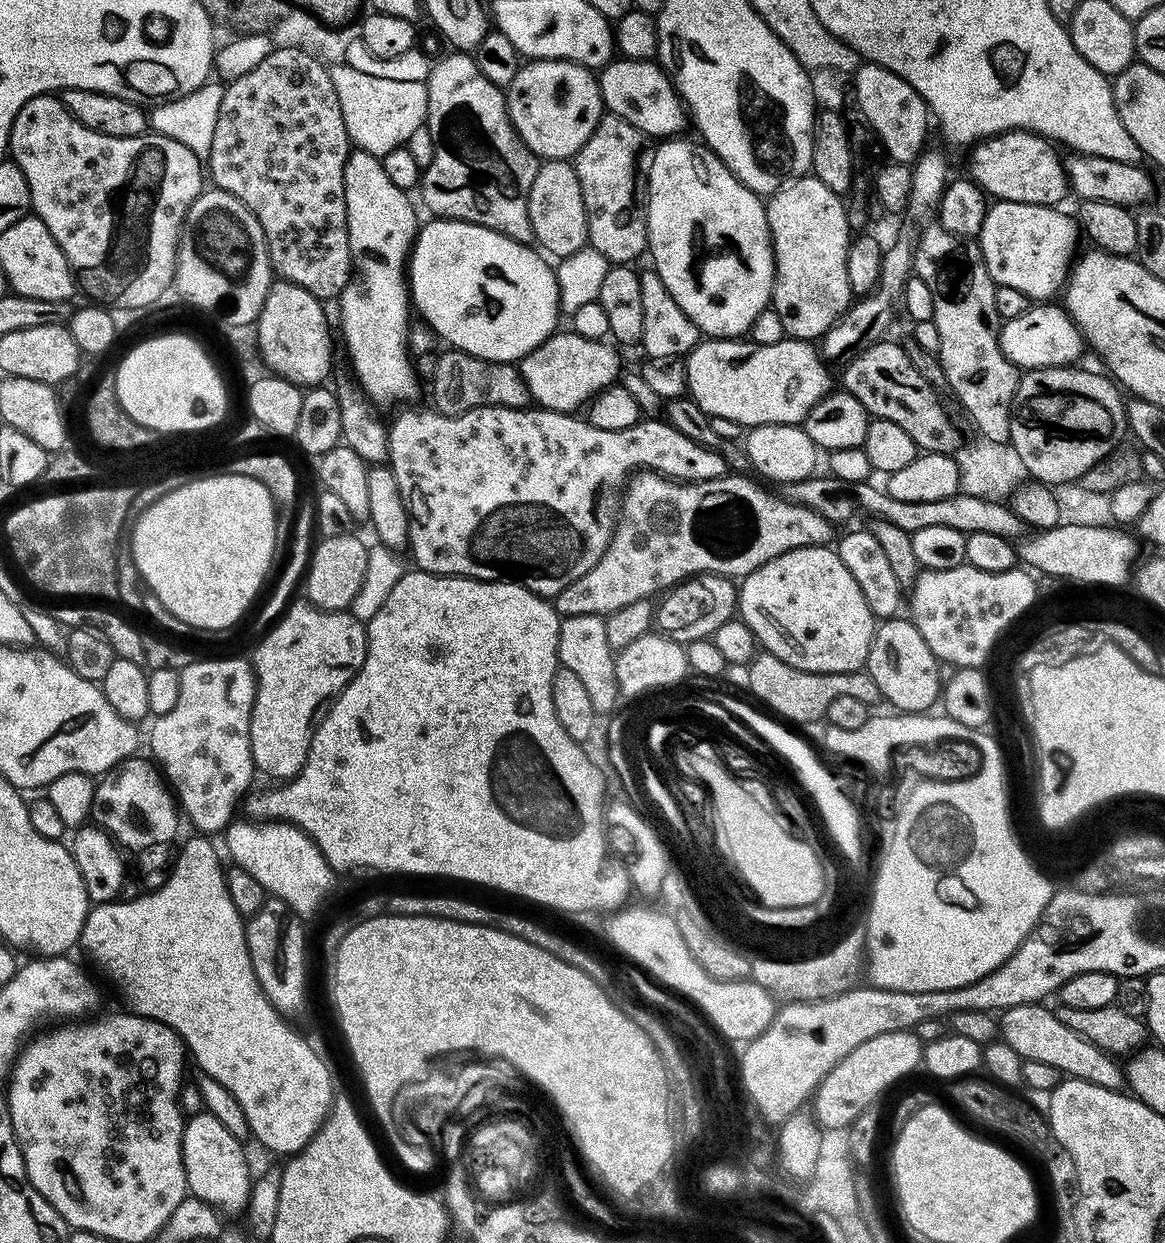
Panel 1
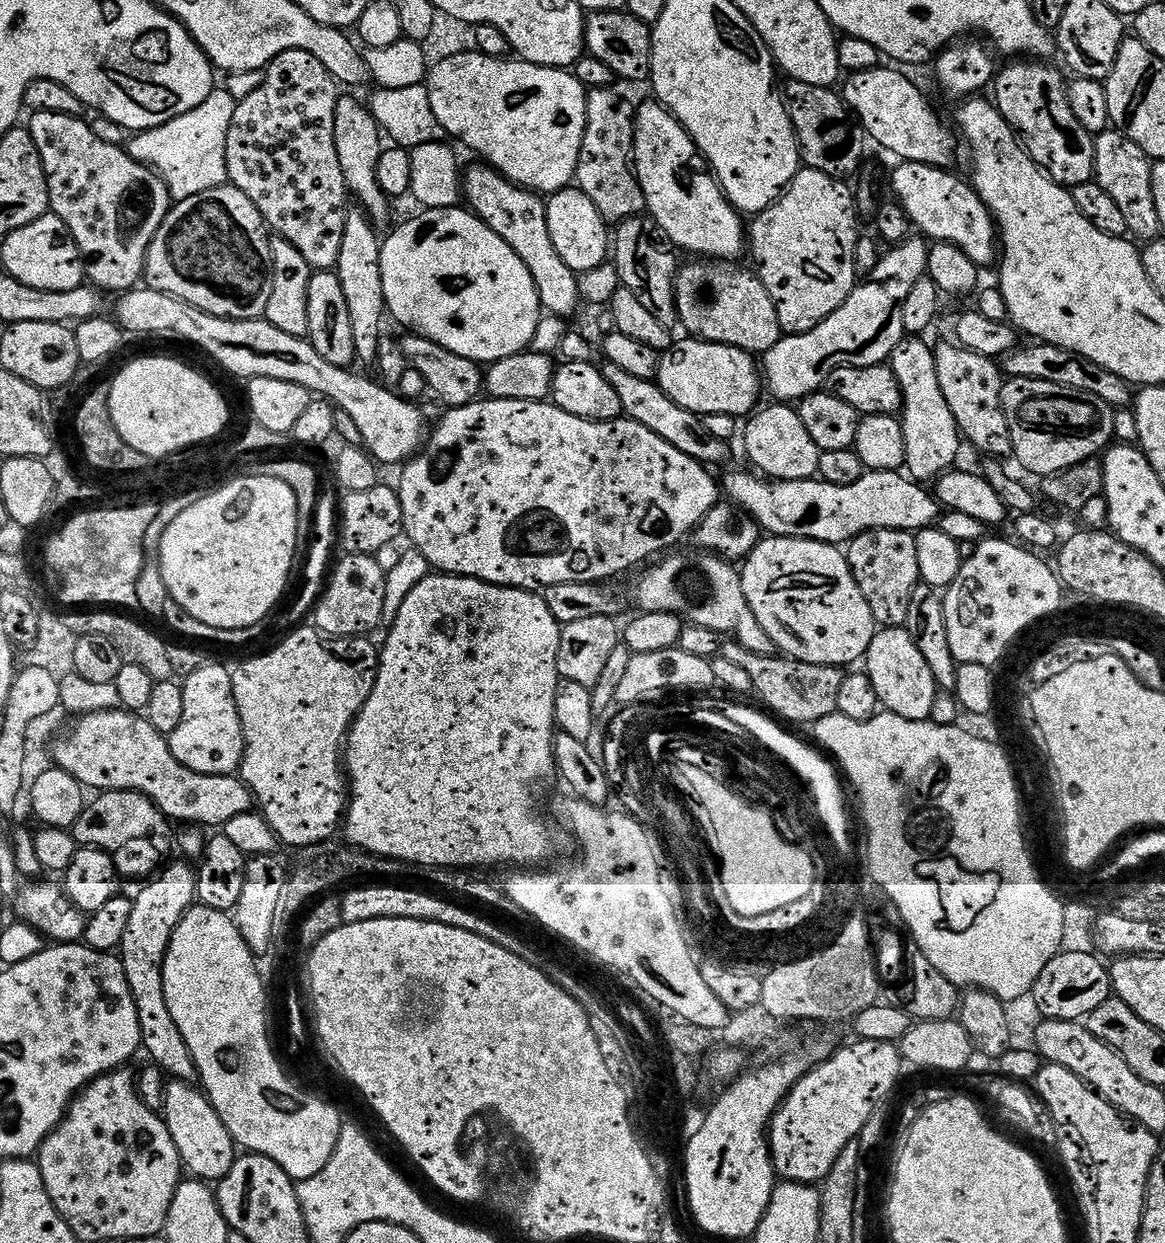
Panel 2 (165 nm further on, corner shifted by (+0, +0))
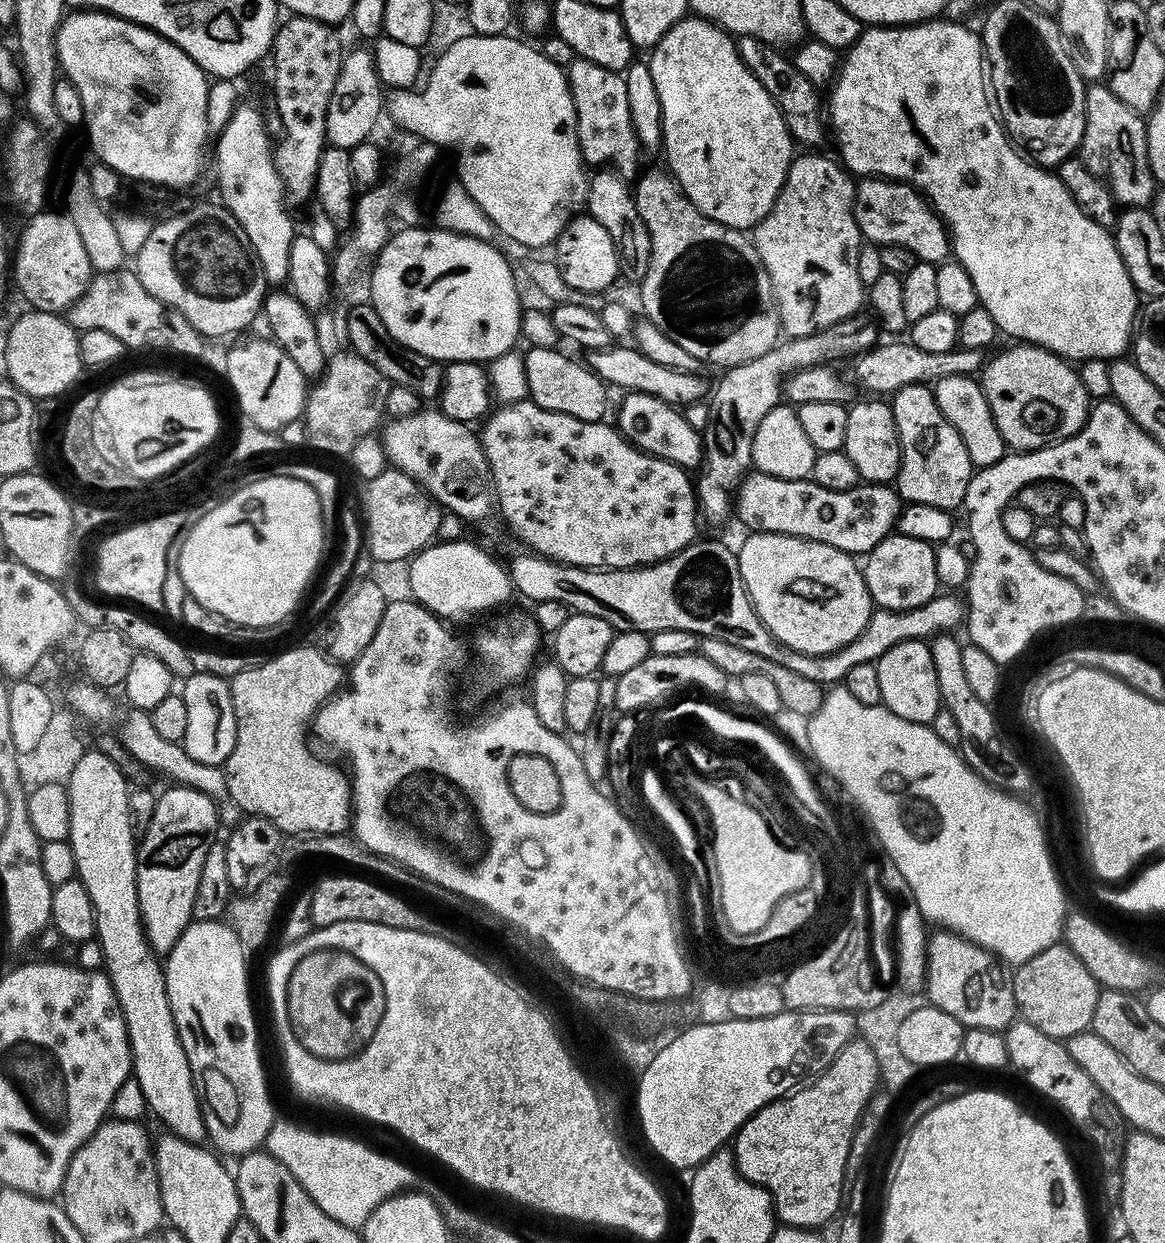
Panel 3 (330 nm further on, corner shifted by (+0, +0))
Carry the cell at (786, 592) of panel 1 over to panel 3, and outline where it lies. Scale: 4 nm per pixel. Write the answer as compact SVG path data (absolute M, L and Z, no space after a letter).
M752 532L748 534L748 537L744 540L744 545L738 548L738 555L736 557L740 573L742 574L742 582L746 586L750 602L754 606L758 618L766 626L768 633L775 638L777 644L785 644L788 648L793 648L806 654L826 654L827 652L833 652L842 646L846 646L846 642L850 642L854 638L858 638L858 634L862 634L866 622L872 617L874 605L870 594L866 590L864 573L861 565L857 561L855 564L852 560L855 559L849 553L838 550L834 546L826 546L822 542L803 540L797 536L783 536L782 534L774 534L773 532Z

